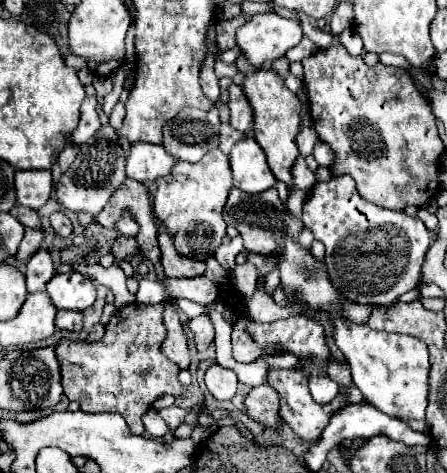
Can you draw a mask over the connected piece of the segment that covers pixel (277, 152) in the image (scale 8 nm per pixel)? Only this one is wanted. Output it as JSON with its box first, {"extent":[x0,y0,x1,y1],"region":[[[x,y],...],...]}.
{"extent":[241,68,303,188],"region":[[[259,68],[253,76],[247,76],[241,84],[251,108],[253,108],[253,120],[255,120],[255,140],[263,148],[269,168],[275,174],[277,180],[283,180],[287,188],[291,188],[291,166],[295,158],[299,156],[295,136],[299,134],[299,112],[303,110],[303,104],[299,98],[285,86],[283,78],[273,68]]]}

